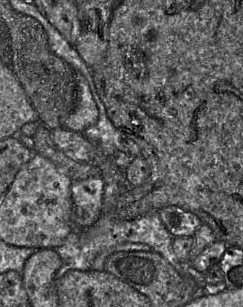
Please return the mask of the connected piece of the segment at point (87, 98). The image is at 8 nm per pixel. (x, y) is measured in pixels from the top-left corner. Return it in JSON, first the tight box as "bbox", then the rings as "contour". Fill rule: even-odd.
{"bbox":[64,73,99,132],"contour":[[[78,73],[78,98],[72,113],[64,122],[64,128],[83,132],[94,125],[99,118],[99,110],[86,78]]]}

